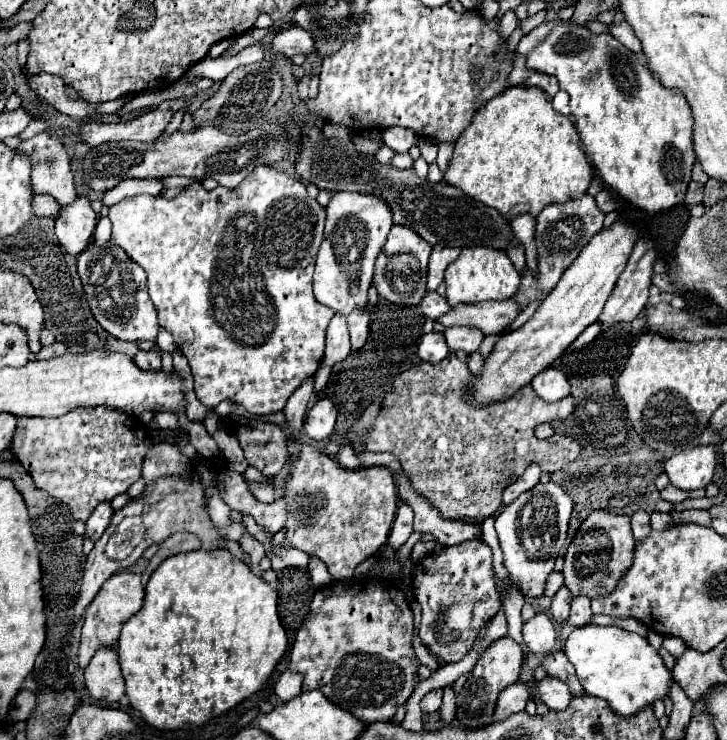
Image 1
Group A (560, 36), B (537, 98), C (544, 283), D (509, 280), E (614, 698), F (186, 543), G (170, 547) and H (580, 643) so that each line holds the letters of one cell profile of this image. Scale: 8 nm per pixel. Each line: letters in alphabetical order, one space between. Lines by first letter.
A
B
C
D
E H
F G

